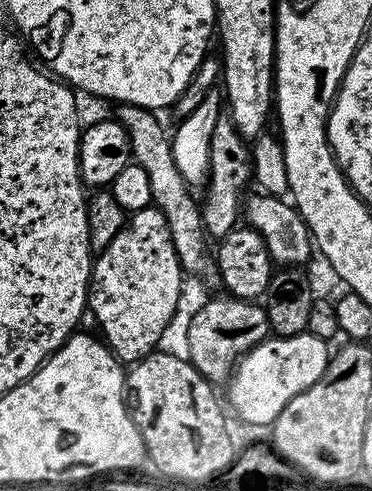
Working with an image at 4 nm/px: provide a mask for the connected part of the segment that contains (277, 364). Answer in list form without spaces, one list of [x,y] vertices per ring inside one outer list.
[[[310,334],[269,337],[247,351],[237,363],[226,383],[226,396],[233,401],[247,419],[275,423],[278,413],[286,409],[314,381],[322,377],[330,358],[329,344]]]

